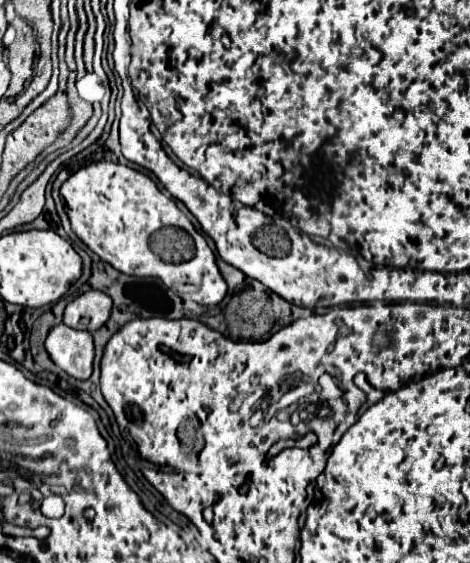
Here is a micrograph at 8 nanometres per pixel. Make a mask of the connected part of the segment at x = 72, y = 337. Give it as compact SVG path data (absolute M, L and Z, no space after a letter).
M60 323L50 329L46 337L46 351L50 359L70 377L84 381L92 375L94 343L90 333L68 329L68 325Z

